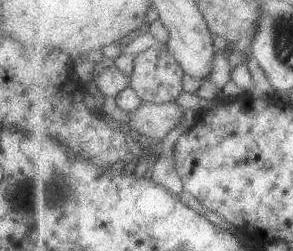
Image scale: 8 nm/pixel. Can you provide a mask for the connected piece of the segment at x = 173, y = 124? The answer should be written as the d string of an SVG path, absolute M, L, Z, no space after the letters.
M144 102L138 111L130 113L128 122L141 134L162 141L180 125L185 111L176 102L167 104Z

